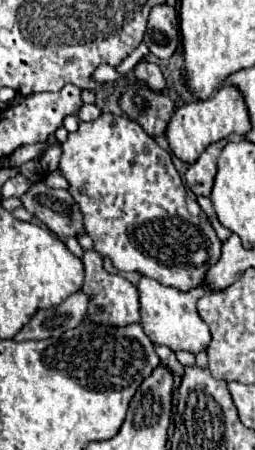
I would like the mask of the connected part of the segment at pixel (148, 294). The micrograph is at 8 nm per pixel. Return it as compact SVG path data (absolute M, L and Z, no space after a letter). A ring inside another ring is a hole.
M142 276L138 282L138 292L140 292L140 316L142 316L142 328L146 336L154 344L168 346L170 350L188 350L196 354L198 350L206 350L210 342L210 330L202 322L202 318L196 312L196 300L206 294L214 294L218 290L200 287L194 292L180 292L176 288L168 288L158 284L152 278Z

